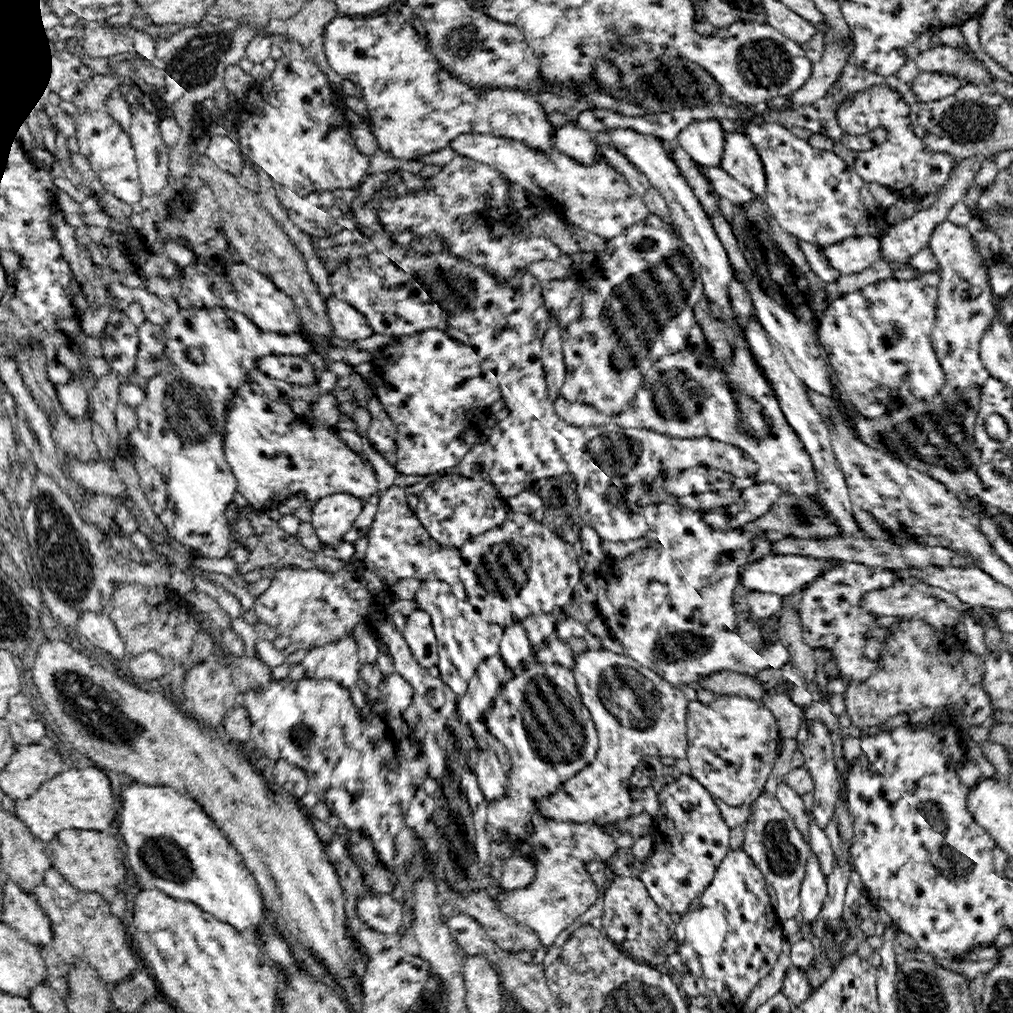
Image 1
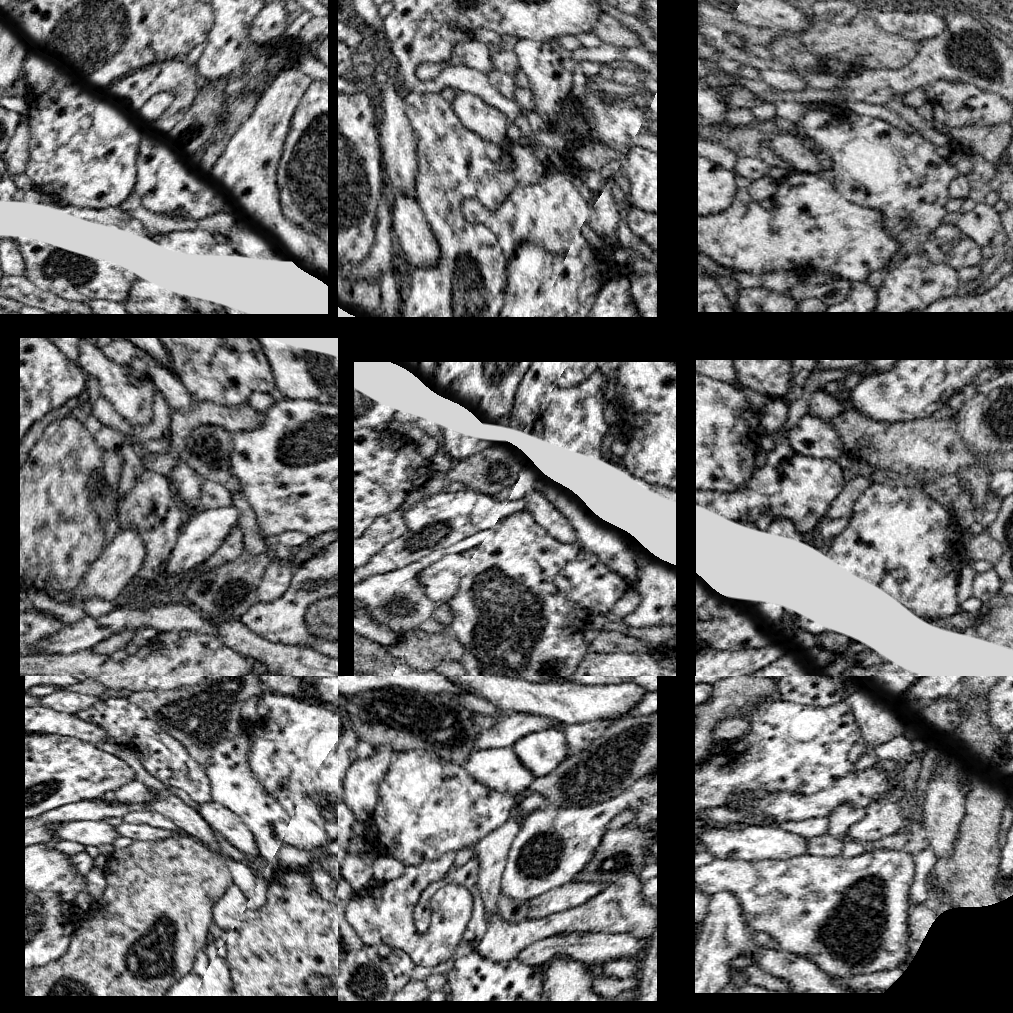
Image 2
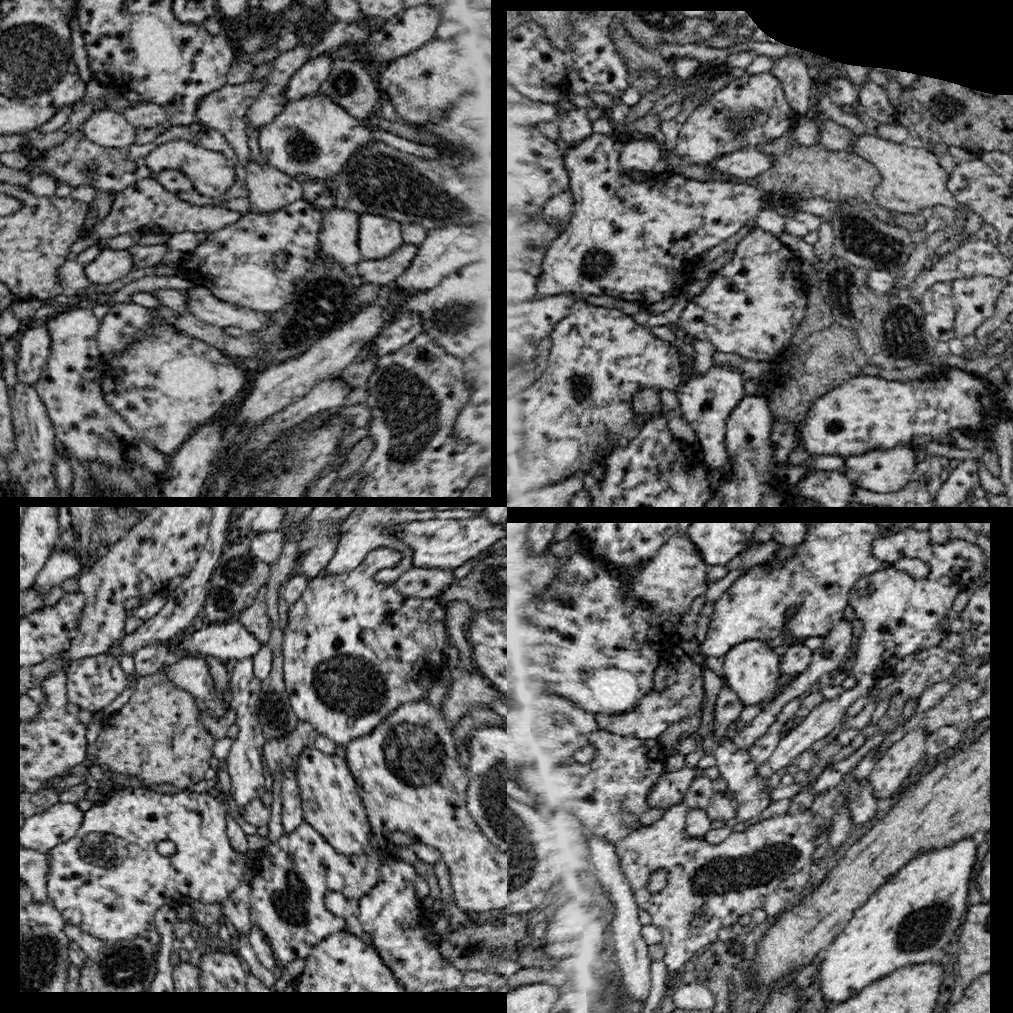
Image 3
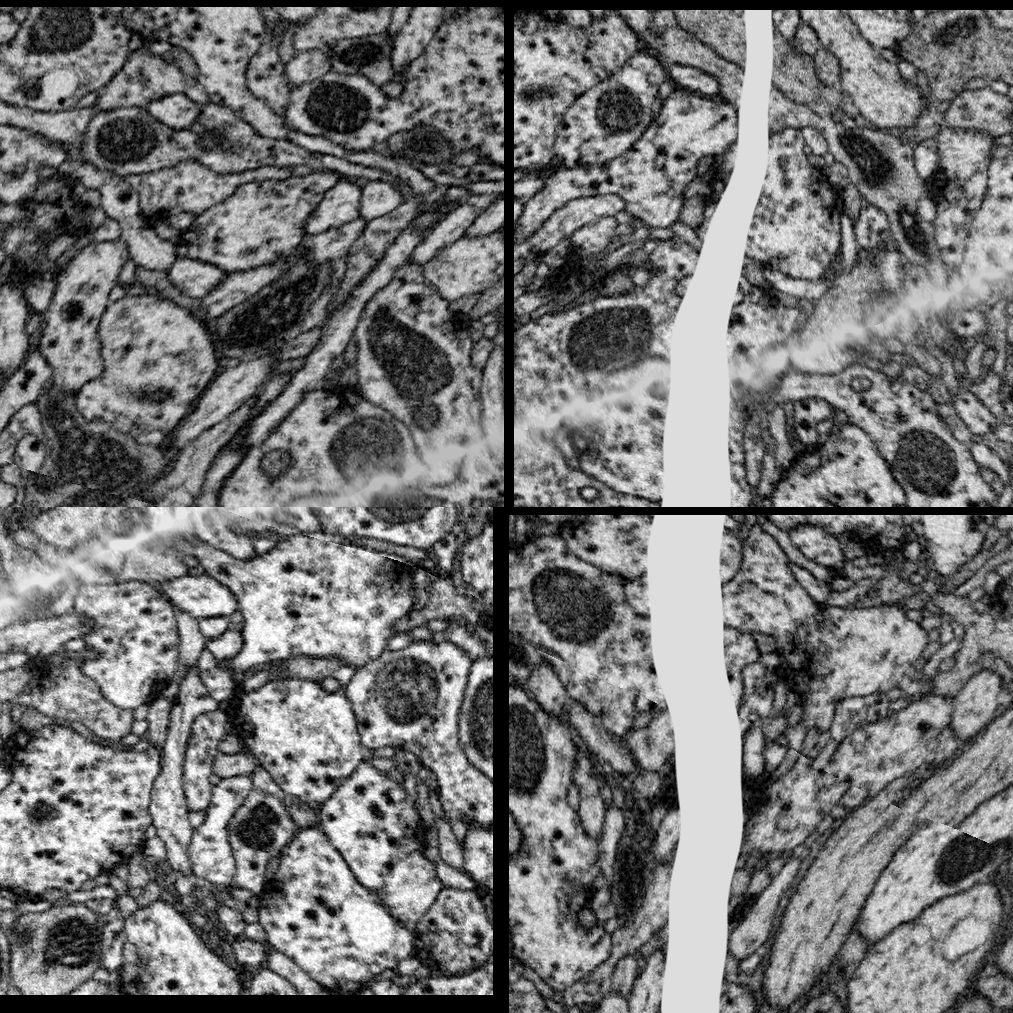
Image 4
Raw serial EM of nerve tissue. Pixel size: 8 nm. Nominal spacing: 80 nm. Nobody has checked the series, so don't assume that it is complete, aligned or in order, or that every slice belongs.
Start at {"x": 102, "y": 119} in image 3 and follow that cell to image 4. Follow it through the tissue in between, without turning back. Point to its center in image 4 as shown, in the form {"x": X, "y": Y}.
{"x": 176, "y": 110}

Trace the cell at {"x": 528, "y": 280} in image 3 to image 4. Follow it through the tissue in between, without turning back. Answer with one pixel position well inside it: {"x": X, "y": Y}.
{"x": 494, "y": 216}

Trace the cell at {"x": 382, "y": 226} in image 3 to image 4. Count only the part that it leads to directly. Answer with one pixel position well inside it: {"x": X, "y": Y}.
{"x": 379, "y": 197}

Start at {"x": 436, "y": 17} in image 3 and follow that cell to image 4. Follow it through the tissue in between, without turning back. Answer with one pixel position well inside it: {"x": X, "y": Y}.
{"x": 426, "y": 13}

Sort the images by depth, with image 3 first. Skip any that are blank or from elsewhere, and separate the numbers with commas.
3, 2, 1, 4

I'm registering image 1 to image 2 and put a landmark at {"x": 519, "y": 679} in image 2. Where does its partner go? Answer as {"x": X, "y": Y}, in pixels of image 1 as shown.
{"x": 670, "y": 206}

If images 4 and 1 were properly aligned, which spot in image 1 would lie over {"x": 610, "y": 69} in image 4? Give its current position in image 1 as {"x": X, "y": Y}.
{"x": 475, "y": 0}

